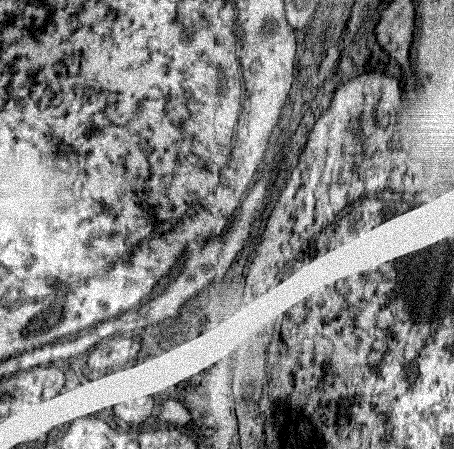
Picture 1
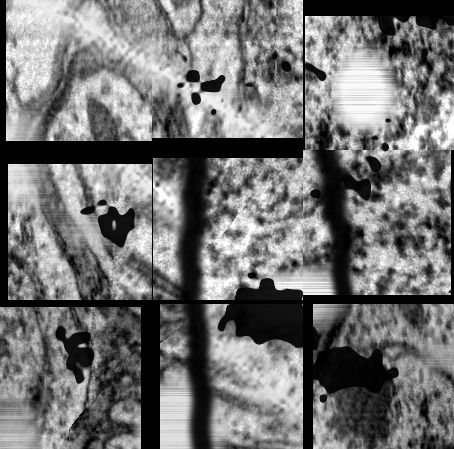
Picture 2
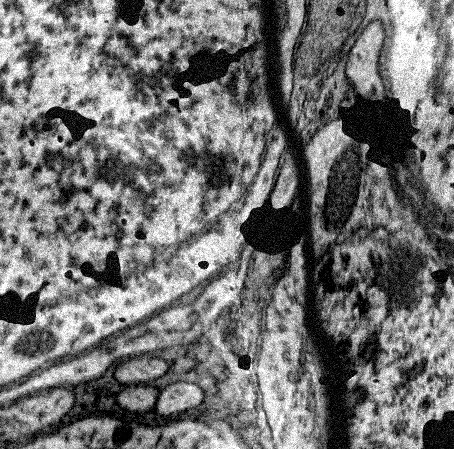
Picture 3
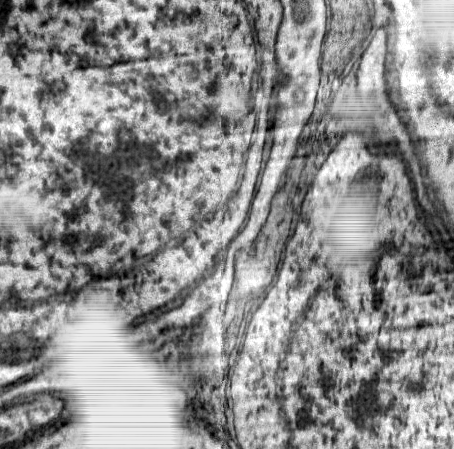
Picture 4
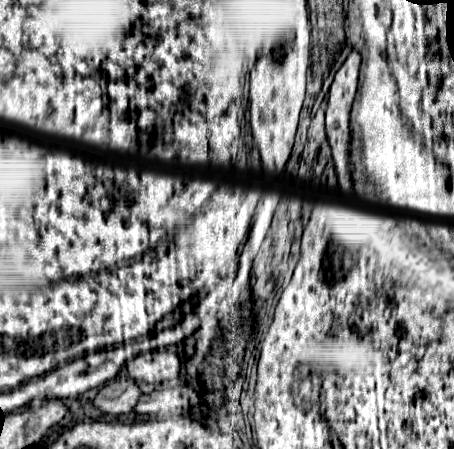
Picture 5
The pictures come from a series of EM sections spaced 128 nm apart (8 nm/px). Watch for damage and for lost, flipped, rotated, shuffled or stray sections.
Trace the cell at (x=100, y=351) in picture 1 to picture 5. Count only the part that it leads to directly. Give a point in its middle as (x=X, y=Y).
(x=156, y=368)

